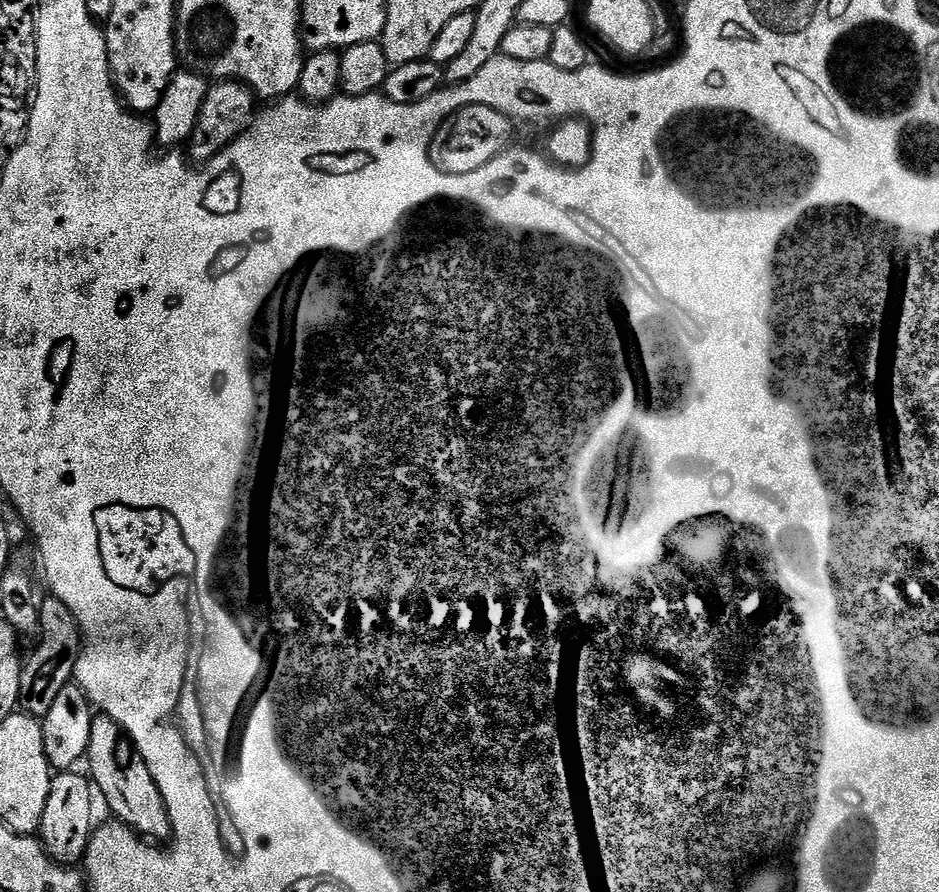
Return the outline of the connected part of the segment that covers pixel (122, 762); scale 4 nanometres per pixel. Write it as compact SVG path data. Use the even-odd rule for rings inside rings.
M100 718L90 732L87 762L92 763L90 779L102 795L108 799L108 808L119 823L128 825L133 832L156 842L164 842L172 835L172 819L166 810L166 802L156 785L150 766L140 756L131 736L113 720Z

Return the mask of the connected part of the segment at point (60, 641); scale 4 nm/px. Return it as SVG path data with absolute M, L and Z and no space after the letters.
M49 595L48 600L41 599L40 610L40 652L27 657L24 667L24 681L22 682L22 708L28 715L43 718L54 702L58 699L64 687L73 683L76 661L80 659L82 651L82 637L80 628L76 624L74 614L57 596Z

